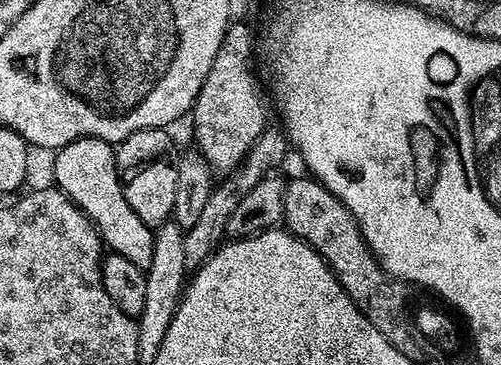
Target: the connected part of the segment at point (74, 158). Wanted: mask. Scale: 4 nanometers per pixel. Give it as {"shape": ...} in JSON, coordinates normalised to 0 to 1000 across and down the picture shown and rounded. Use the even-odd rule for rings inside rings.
{"shape":[[[160,375],[110,411],[106,430],[112,430],[104,441],[110,515],[124,521],[182,600],[206,668],[222,690],[251,699],[259,721],[291,742],[307,701],[307,627],[283,611],[283,600],[259,578],[259,556],[251,556],[240,510],[240,477],[232,471],[226,400],[194,375]]]}

